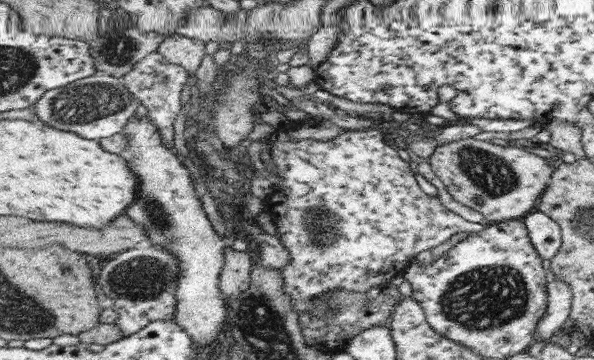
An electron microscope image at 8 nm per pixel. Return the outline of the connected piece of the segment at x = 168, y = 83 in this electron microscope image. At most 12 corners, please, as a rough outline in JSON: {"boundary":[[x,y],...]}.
{"boundary":[[158,51],[121,79],[174,146],[190,73]]}

